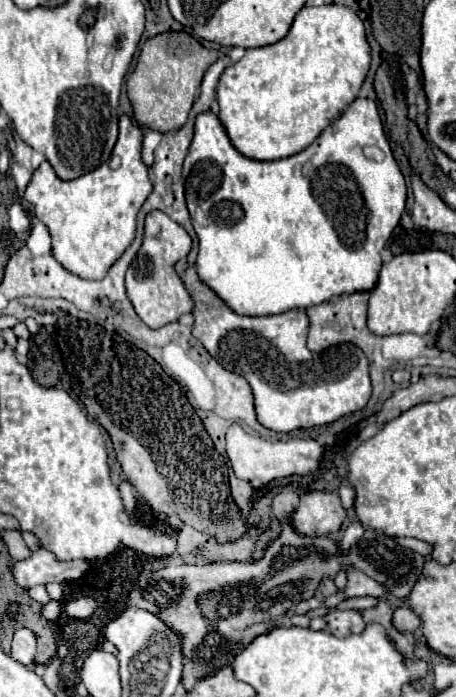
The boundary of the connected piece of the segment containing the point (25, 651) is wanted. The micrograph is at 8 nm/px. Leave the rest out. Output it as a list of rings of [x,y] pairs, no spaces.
[[[17,628],[15,636],[13,636],[13,644],[11,644],[11,656],[25,664],[31,666],[33,664],[33,656],[35,656],[35,634],[29,628]]]

